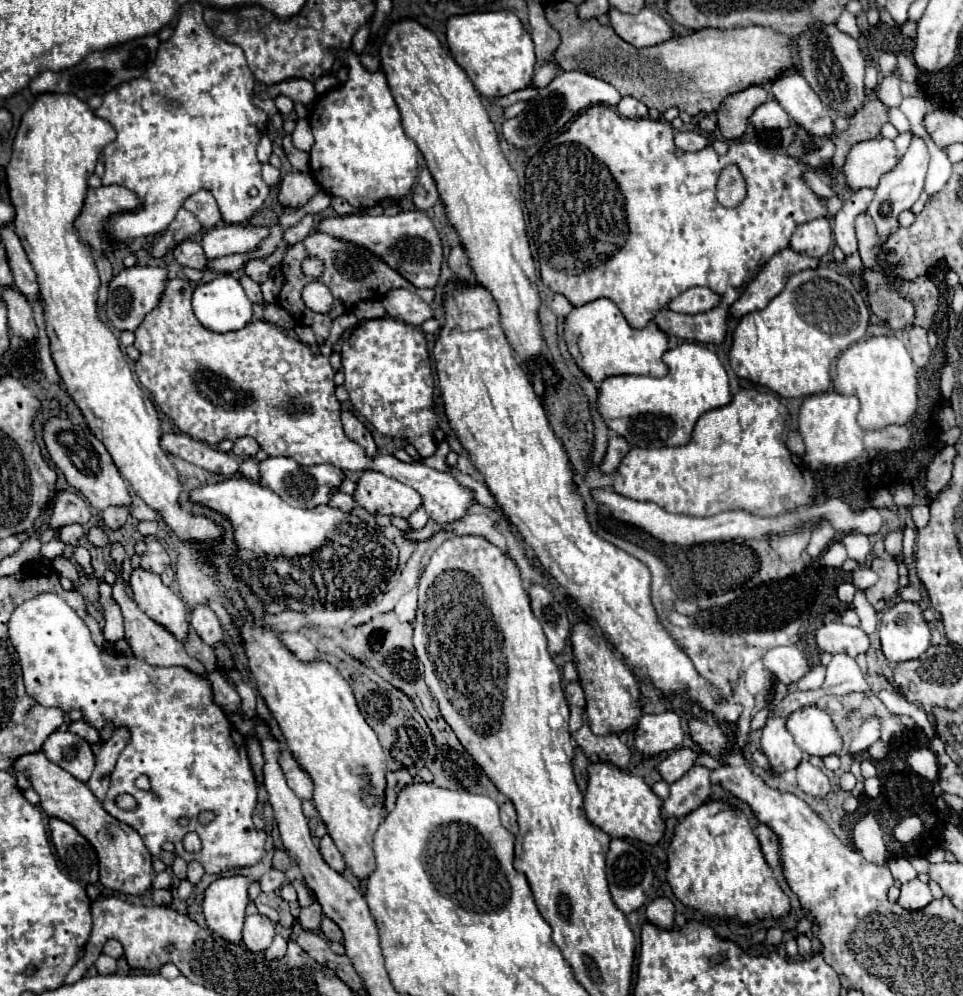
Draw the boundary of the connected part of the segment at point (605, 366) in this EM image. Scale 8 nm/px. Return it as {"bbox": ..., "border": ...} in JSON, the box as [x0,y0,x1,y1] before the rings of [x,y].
{"bbox":[564,298,670,384],"border":[[[598,298],[584,306],[572,308],[564,320],[564,340],[576,366],[596,384],[610,376],[638,374],[638,376],[666,376],[668,366],[662,362],[666,350],[670,350],[668,334],[658,328],[654,320],[644,328],[632,328],[618,306],[608,298]]]}

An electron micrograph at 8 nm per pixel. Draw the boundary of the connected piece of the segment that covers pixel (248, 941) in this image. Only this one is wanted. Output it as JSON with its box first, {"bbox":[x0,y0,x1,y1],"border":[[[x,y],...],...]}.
{"bbox":[244,916,276,952],"border":[[[246,916],[244,922],[244,946],[252,952],[264,952],[276,936],[274,922],[266,916]]]}

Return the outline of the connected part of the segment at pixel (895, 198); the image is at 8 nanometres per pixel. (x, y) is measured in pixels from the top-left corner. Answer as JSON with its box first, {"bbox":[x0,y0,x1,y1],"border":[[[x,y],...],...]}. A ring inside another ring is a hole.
{"bbox":[866,136,930,244],"border":[[[914,136],[914,138],[912,138],[912,144],[910,144],[910,148],[908,148],[908,152],[900,158],[898,166],[896,166],[894,170],[890,170],[886,176],[882,176],[878,188],[874,190],[874,200],[872,200],[872,204],[868,206],[866,212],[874,218],[882,244],[886,242],[886,238],[888,238],[892,232],[898,230],[898,222],[896,222],[898,214],[904,212],[904,210],[908,210],[908,208],[918,200],[918,196],[920,196],[920,192],[922,192],[922,186],[924,186],[924,176],[926,176],[926,170],[928,170],[928,160],[930,160],[930,154],[928,154],[928,146],[926,146],[926,142],[924,142],[924,138]],[[882,202],[888,202],[888,204],[892,206],[892,212],[890,212],[888,216],[880,214],[880,210],[878,210]]]}

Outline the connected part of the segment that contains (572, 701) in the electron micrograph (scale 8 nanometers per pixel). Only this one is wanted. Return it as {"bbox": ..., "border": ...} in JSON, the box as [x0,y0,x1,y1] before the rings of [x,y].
{"bbox":[564,682,584,708],"border":[[[568,682],[564,692],[566,692],[566,700],[570,706],[580,706],[580,708],[584,706],[584,692],[578,682]]]}

